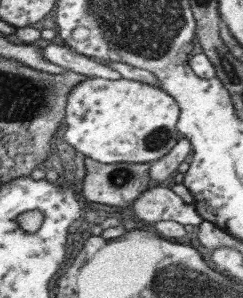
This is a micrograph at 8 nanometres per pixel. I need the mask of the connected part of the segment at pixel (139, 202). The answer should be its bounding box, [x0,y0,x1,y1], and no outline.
[129,186,202,227]

